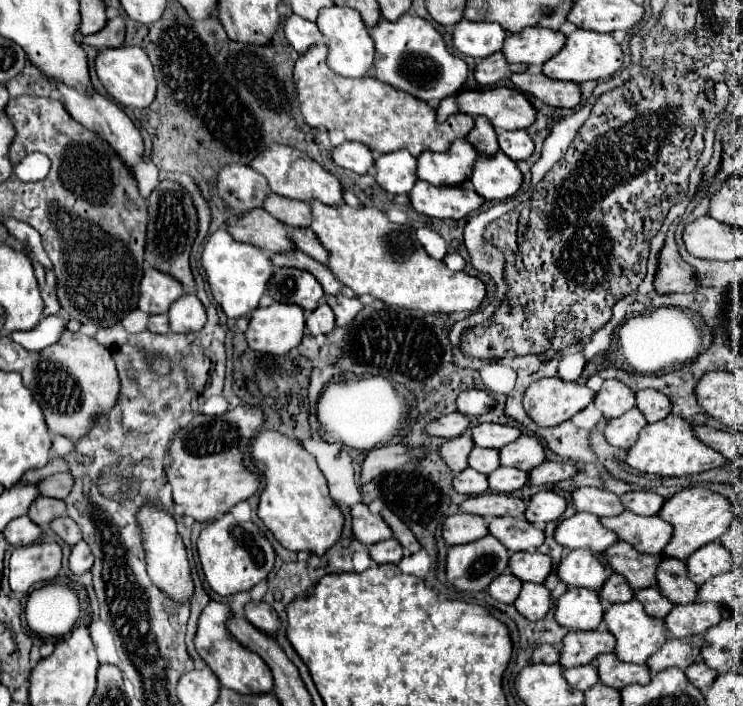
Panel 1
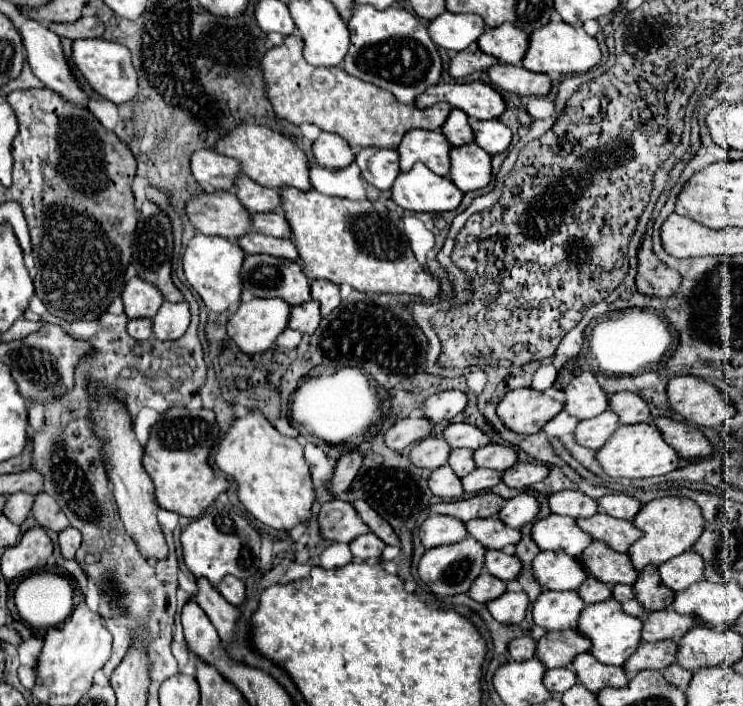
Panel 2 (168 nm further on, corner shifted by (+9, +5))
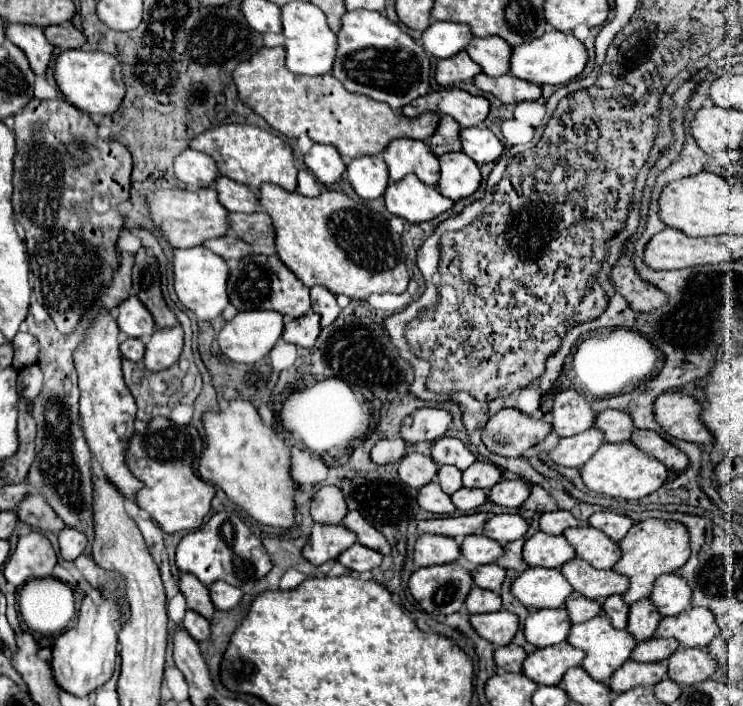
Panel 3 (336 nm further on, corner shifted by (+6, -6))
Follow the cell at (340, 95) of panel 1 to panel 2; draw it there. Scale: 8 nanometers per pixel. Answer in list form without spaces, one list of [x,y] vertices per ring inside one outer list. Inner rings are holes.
[[[288,35],[288,37],[284,37],[280,47],[268,49],[268,53],[264,53],[264,57],[260,59],[264,83],[268,87],[268,101],[272,103],[276,117],[286,119],[294,125],[314,123],[322,131],[330,131],[330,133],[336,133],[342,139],[346,139],[346,143],[352,149],[362,149],[366,145],[396,149],[396,145],[400,143],[400,139],[406,131],[410,131],[410,129],[440,129],[444,125],[448,113],[452,111],[452,105],[448,105],[448,103],[436,103],[428,109],[418,109],[416,105],[404,105],[404,103],[398,103],[392,97],[392,93],[388,93],[388,91],[384,91],[376,85],[364,83],[358,77],[348,75],[340,67],[314,67],[314,65],[308,65],[302,57],[302,47],[304,47],[304,41],[300,37]]]

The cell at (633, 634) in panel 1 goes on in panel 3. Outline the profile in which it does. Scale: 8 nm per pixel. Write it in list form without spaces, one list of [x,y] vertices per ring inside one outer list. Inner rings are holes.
[[[599,614],[587,622],[581,622],[581,624],[573,624],[571,628],[571,636],[567,638],[567,642],[575,648],[581,648],[585,652],[585,660],[583,660],[583,670],[595,678],[597,682],[609,682],[609,678],[613,676],[613,672],[629,660],[633,648],[637,646],[635,638],[627,634],[627,630],[617,630],[611,620],[607,620],[605,614]]]

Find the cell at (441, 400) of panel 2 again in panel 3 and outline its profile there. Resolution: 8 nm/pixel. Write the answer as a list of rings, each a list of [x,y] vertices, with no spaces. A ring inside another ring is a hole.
[[[419,408],[411,414],[411,424],[401,428],[401,438],[407,444],[415,444],[421,440],[439,440],[447,434],[453,418],[443,408]]]

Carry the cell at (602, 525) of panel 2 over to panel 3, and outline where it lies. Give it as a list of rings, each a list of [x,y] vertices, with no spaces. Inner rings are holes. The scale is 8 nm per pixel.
[[[593,526],[583,528],[567,528],[563,532],[569,544],[575,548],[577,558],[587,560],[591,566],[599,570],[607,570],[615,566],[615,560],[621,558],[619,542],[609,540],[609,536]]]

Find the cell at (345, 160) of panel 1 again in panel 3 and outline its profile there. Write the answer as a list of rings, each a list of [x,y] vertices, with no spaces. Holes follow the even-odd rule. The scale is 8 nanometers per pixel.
[[[313,144],[313,148],[305,154],[305,164],[325,186],[339,182],[347,172],[341,154],[333,146],[323,146],[323,144]]]

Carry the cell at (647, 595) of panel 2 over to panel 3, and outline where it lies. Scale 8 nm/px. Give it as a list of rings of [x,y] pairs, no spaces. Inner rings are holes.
[[[643,598],[635,604],[631,604],[629,608],[631,608],[631,612],[629,612],[627,630],[635,636],[635,640],[641,642],[641,640],[655,636],[655,630],[657,630],[659,620],[661,620],[655,604],[649,598]]]

